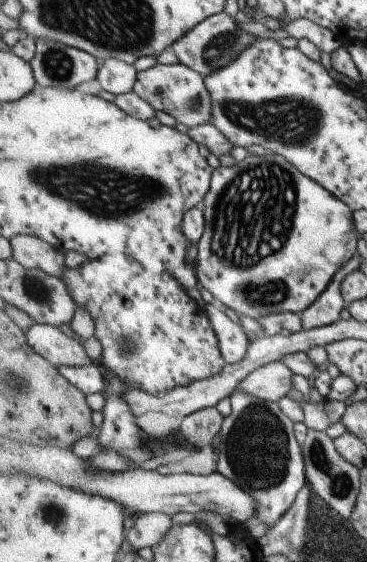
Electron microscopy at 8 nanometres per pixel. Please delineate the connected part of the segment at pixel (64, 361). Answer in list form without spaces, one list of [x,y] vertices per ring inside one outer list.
[[[35,323],[26,331],[26,335],[30,347],[55,366],[82,367],[98,362],[90,361],[90,357],[86,355],[84,347],[82,347],[82,342],[68,337],[56,326]]]

